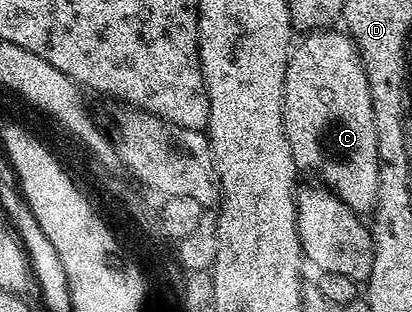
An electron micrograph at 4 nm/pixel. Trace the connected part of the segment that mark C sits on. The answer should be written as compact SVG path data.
M321 30L305 35L301 40L304 41L291 49L284 79L284 133L290 142L292 161L301 173L313 172L320 179L317 181L333 192L345 207L357 214L371 213L376 206L376 188L380 184L380 155L376 149L368 83L356 49L340 30Z

